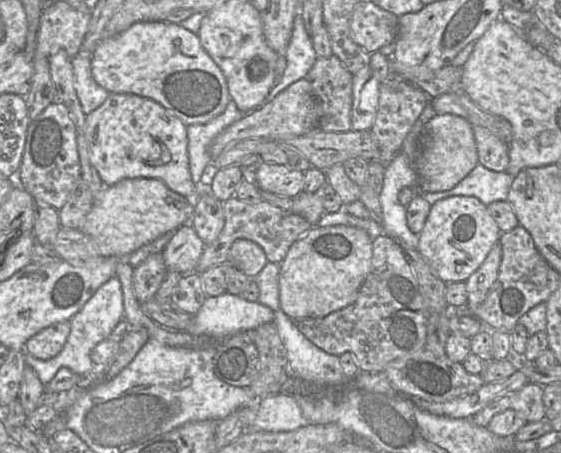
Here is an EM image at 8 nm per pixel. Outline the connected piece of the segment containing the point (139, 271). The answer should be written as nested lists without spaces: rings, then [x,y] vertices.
[[[162,253],[151,254],[134,268],[133,290],[140,303],[154,298],[166,273]]]

